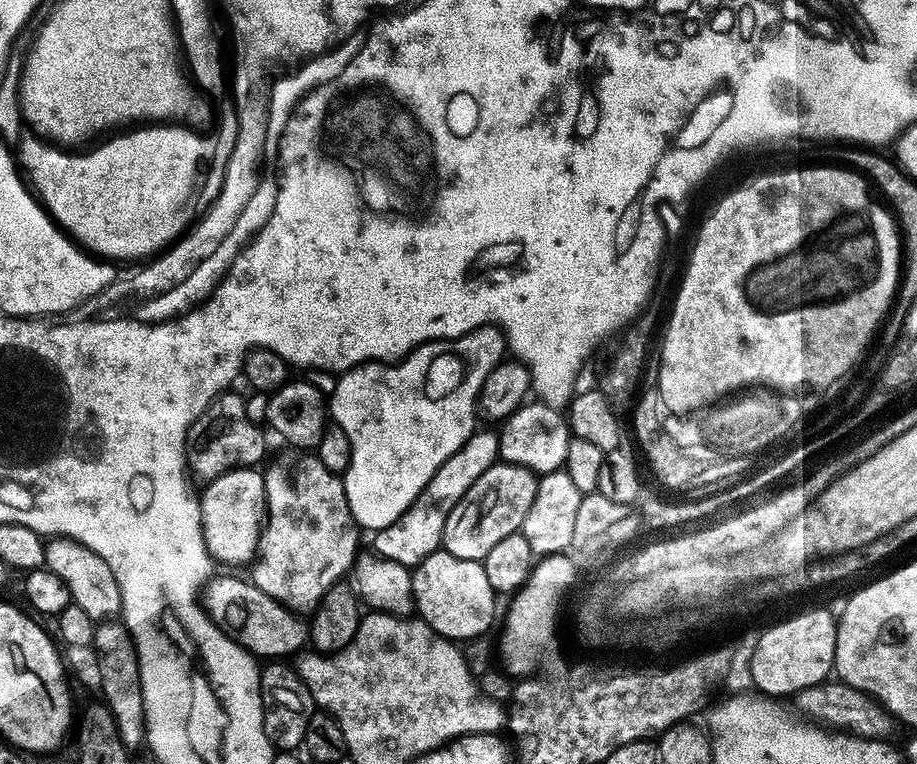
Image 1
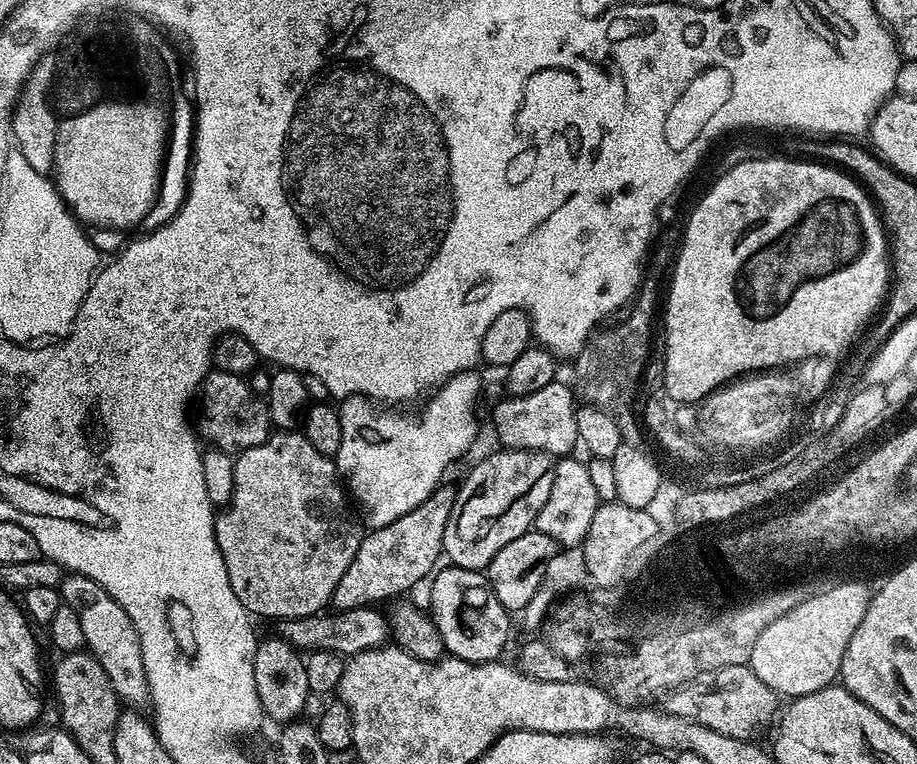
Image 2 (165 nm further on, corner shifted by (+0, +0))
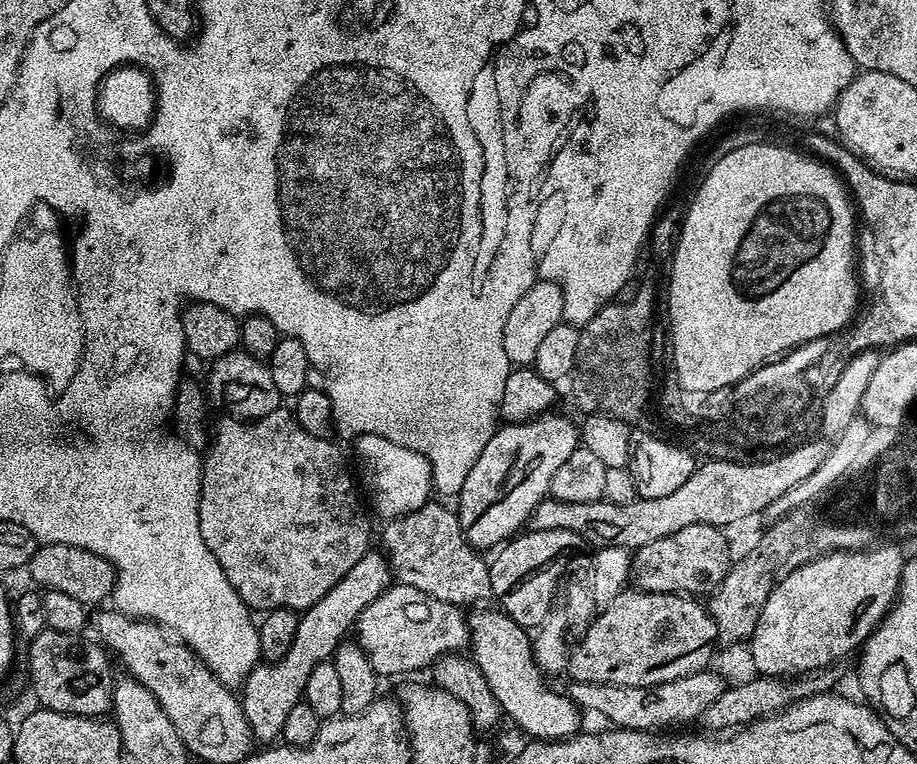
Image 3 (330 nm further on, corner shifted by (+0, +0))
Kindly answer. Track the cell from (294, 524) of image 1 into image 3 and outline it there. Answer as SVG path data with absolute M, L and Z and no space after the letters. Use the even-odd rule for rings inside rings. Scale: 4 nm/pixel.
M287 406L257 420L224 418L217 428L215 425L202 456L198 522L210 554L218 558L230 586L249 609L303 610L314 606L370 551L372 524L360 505L348 464L339 446L332 443L306 434Z

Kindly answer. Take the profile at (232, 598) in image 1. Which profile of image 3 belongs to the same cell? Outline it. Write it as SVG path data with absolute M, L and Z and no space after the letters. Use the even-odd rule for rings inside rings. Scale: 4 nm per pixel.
M396 582L362 610L354 625L354 640L366 658L370 658L370 666L377 677L400 676L403 672L427 669L441 656L467 649L468 621L457 605L427 596L414 586Z

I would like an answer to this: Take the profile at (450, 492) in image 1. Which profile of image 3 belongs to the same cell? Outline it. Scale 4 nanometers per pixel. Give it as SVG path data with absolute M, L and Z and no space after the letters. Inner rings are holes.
M370 550L354 565L350 574L346 574L346 578L342 578L342 582L334 586L334 590L318 598L314 606L299 613L298 630L294 634L294 642L290 642L290 650L286 650L282 658L257 664L252 673L244 679L244 693L240 692L238 696L246 722L257 741L272 742L281 735L290 710L302 700L306 681L309 680L314 666L331 661L336 655L336 647L347 637L344 635L353 631L362 610L366 610L370 602L388 591L393 580L387 559L379 551Z

